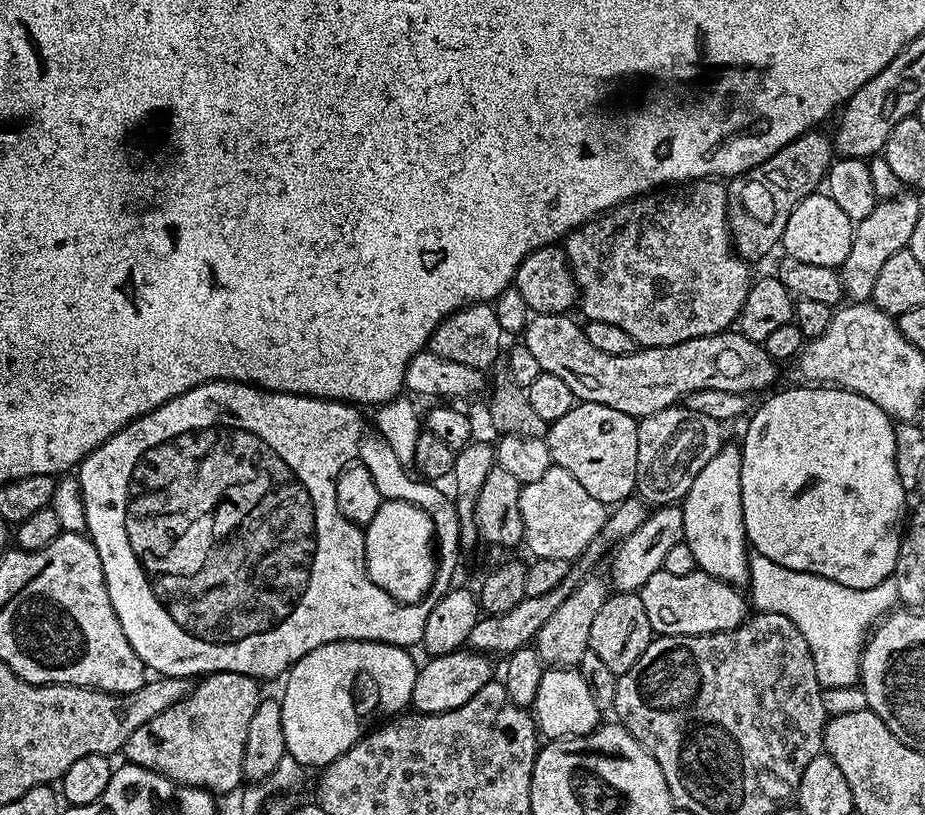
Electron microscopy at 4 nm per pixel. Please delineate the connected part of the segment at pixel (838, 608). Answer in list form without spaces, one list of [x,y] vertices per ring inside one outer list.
[[[759,554],[748,561],[747,583],[752,583],[750,604],[760,612],[773,612],[776,618],[790,621],[806,638],[812,651],[816,673],[821,685],[848,688],[860,678],[860,653],[866,642],[866,631],[885,614],[897,607],[899,596],[894,578],[869,588],[848,587],[823,576],[792,572]]]

